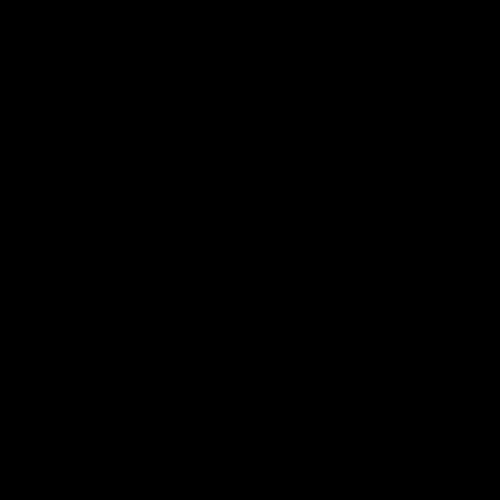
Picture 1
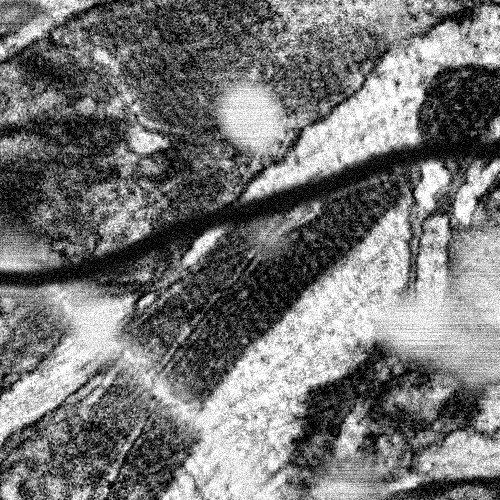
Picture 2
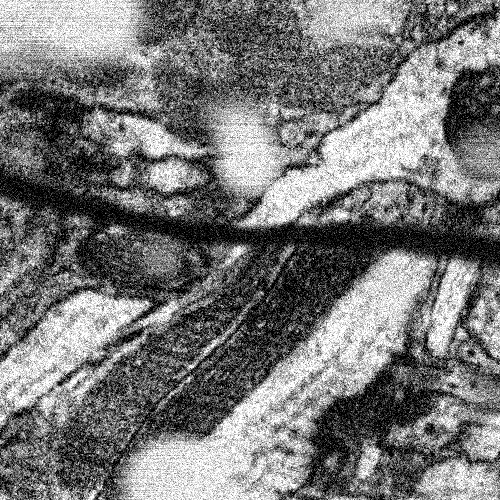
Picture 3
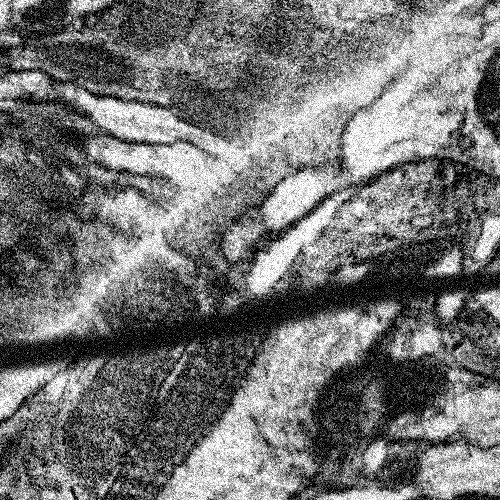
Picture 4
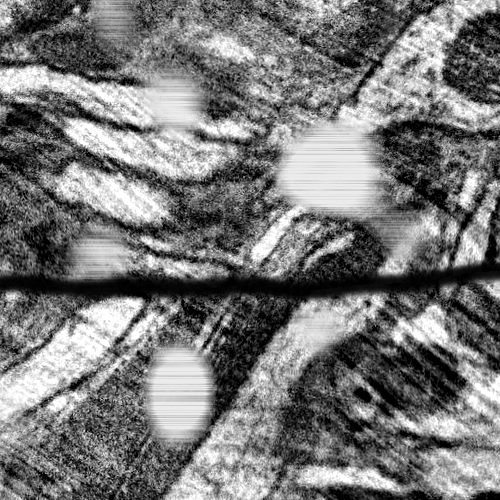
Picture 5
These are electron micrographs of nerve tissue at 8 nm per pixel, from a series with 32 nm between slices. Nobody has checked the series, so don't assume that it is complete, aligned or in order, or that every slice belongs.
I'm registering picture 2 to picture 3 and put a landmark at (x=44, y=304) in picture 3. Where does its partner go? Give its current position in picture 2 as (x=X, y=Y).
(x=58, y=330)

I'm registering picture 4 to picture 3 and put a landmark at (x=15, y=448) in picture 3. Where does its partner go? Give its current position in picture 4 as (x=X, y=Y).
(x=29, y=426)

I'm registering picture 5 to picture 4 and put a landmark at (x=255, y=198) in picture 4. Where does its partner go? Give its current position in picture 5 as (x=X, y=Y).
(x=249, y=192)

